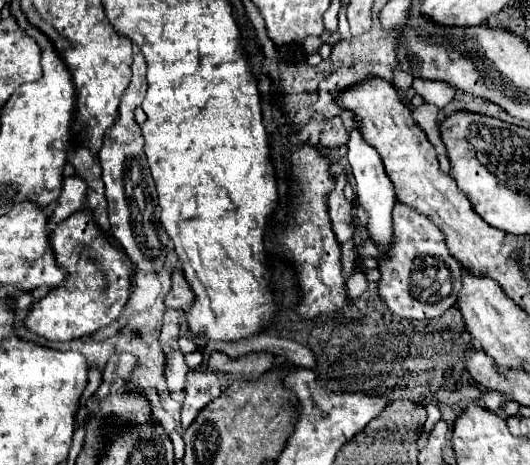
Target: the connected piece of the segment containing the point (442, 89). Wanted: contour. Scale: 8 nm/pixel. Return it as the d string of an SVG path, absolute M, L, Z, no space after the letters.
M413 79L413 89L423 97L425 103L431 103L439 109L449 105L455 97L455 89L447 83L437 81L425 81L425 79Z

